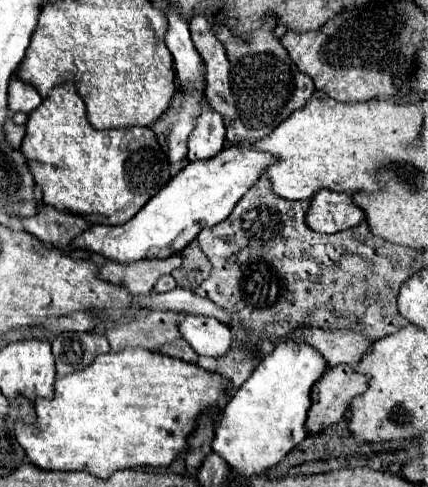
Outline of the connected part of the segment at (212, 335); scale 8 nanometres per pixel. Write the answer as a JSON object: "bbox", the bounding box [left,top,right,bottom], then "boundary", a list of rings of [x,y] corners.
{"bbox":[179,313,231,357],"boundary":[[[179,313],[179,333],[189,341],[197,355],[221,357],[231,349],[229,327],[213,317]]]}

